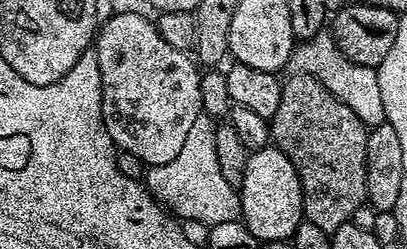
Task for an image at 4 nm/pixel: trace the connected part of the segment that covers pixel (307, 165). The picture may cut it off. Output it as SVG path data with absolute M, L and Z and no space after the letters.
M293 72L290 73L290 75L291 75L290 78L288 79L286 77L281 84L281 95L279 96L279 109L276 110L275 116L271 120L271 142L272 145L276 146L277 149L283 152L283 156L287 156L287 160L291 160L291 164L295 164L295 172L299 176L299 184L301 185L301 191L303 192L303 208L305 209L303 215L304 221L310 222L311 224L315 224L318 226L318 228L323 228L324 230L332 232L334 230L339 229L339 227L341 227L344 222L350 221L350 219L354 217L353 213L355 213L356 210L359 209L361 205L363 207L366 205L367 199L365 196L365 185L367 184L367 168L365 167L365 157L367 156L367 136L369 135L369 130L359 120L359 116L355 116L355 112L351 112L351 108L347 108L347 104L343 104L343 100L339 100L337 97L335 97L334 94L332 94L331 91L327 89L326 86L324 86L323 84L319 84L319 80L315 80L309 74L299 74Z

